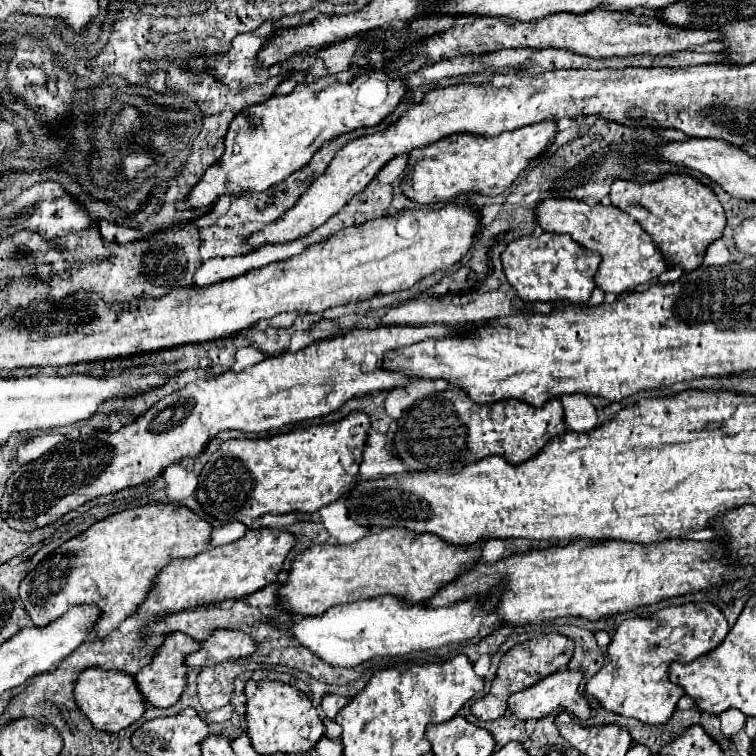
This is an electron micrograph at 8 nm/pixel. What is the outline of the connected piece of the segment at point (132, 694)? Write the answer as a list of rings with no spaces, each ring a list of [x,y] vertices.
[[[90,666],[80,672],[80,678],[74,684],[74,700],[86,718],[94,724],[94,728],[104,732],[120,732],[122,728],[136,722],[146,710],[144,698],[130,674],[118,670],[102,670],[98,666]]]

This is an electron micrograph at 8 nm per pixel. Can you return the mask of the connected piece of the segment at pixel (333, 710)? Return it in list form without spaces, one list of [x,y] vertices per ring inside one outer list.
[[[326,694],[326,696],[322,698],[320,708],[324,710],[324,714],[326,714],[330,720],[334,720],[336,714],[338,714],[338,710],[340,710],[342,706],[346,706],[346,704],[348,704],[348,698],[344,698],[344,696],[340,696],[340,694]]]

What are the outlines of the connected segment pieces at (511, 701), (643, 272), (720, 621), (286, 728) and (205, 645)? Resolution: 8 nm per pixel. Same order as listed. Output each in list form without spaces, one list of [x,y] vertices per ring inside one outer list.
[[[572,670],[554,672],[554,674],[546,676],[546,680],[540,680],[540,682],[536,682],[530,688],[512,694],[508,698],[508,710],[518,720],[530,720],[530,718],[538,720],[538,718],[544,718],[544,716],[548,716],[550,712],[554,712],[558,708],[564,708],[566,712],[570,712],[572,716],[576,716],[578,720],[584,722],[584,720],[590,718],[590,706],[588,706],[588,700],[578,692],[580,680],[582,680],[582,676],[578,672],[572,672]]]
[[[546,198],[538,206],[538,222],[546,232],[570,234],[580,246],[594,250],[602,256],[600,272],[596,274],[594,280],[596,280],[596,286],[602,288],[604,292],[612,292],[612,294],[632,292],[638,286],[650,284],[662,272],[668,270],[668,264],[660,252],[656,252],[652,258],[644,258],[640,254],[640,244],[650,240],[650,236],[642,230],[642,226],[630,214],[626,214],[618,206],[612,206],[612,204],[588,206],[580,200]]]
[[[710,602],[668,606],[648,618],[628,618],[612,634],[604,664],[586,682],[586,692],[610,712],[638,718],[644,724],[668,722],[676,702],[684,696],[684,690],[668,680],[668,664],[674,660],[690,662],[714,650],[728,630],[724,614]]]
[[[248,680],[244,686],[246,694],[246,734],[250,736],[252,748],[258,754],[276,754],[276,752],[306,752],[322,736],[324,724],[318,718],[316,708],[308,696],[290,684],[278,680]]]
[[[212,630],[212,634],[200,642],[200,650],[190,652],[186,656],[186,666],[194,668],[194,666],[214,666],[218,662],[224,660],[238,660],[238,658],[246,658],[254,652],[254,642],[238,632],[238,630]]]

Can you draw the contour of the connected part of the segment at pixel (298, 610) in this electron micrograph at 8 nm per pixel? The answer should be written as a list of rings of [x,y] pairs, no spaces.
[[[398,526],[372,530],[368,536],[352,544],[314,544],[312,548],[296,556],[290,568],[288,582],[280,590],[280,604],[282,606],[288,604],[290,610],[300,616],[318,616],[336,604],[346,604],[360,598],[374,598],[382,594],[406,596],[406,598],[412,598],[412,602],[428,600],[440,588],[450,584],[460,572],[470,570],[480,560],[480,552],[484,544],[486,540],[480,540],[472,546],[454,546],[444,542],[436,534],[416,534],[412,530],[398,528]]]

